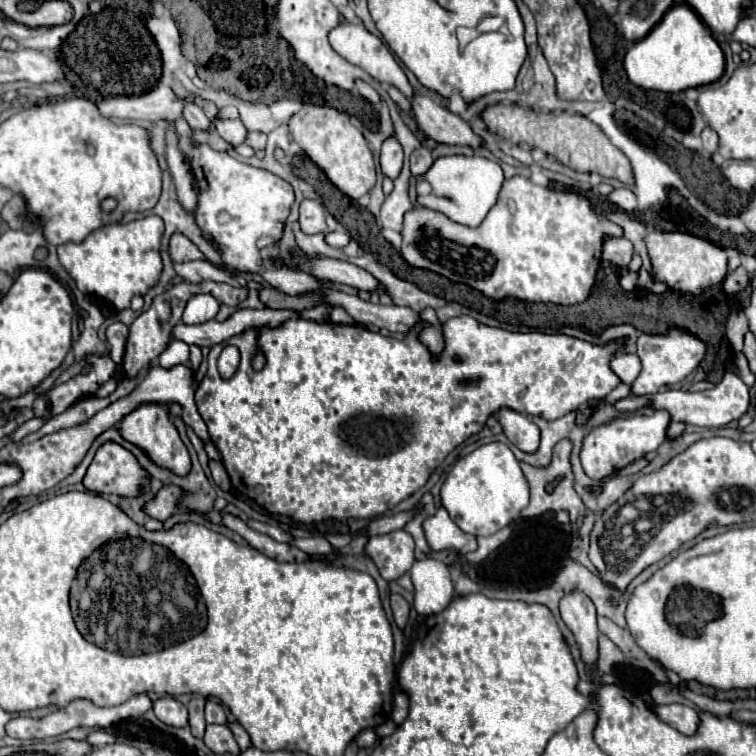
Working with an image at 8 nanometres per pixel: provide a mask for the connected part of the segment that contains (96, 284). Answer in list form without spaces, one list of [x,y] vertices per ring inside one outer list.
[[[146,216],[128,224],[108,224],[90,232],[82,242],[66,242],[58,246],[62,266],[76,280],[78,290],[94,298],[102,298],[116,310],[130,306],[134,296],[144,296],[150,286],[160,278],[162,258],[160,240],[164,234],[164,222],[158,216]]]

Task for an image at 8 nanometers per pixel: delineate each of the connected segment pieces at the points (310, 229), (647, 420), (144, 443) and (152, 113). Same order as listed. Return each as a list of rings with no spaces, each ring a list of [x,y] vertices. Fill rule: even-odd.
[[[304,200],[300,204],[300,230],[304,234],[326,232],[326,210],[318,200]]]
[[[654,410],[654,414],[634,414],[634,416],[620,416],[612,418],[606,424],[600,424],[592,428],[584,440],[582,440],[582,450],[580,450],[580,462],[584,472],[592,480],[602,480],[610,474],[616,474],[620,468],[628,466],[634,460],[644,458],[646,454],[654,452],[664,440],[666,440],[666,430],[670,424],[670,412],[668,410]]]
[[[146,404],[146,406],[140,406],[136,408],[134,412],[130,412],[122,422],[120,422],[120,434],[126,442],[138,446],[140,450],[146,452],[146,456],[160,468],[166,468],[170,470],[172,474],[176,476],[186,476],[192,468],[190,464],[190,456],[188,456],[188,450],[186,446],[182,444],[180,436],[178,436],[178,430],[174,428],[170,416],[168,416],[168,410],[166,406],[162,404]]]
[[[166,84],[154,86],[154,90],[142,96],[104,98],[98,110],[104,118],[134,118],[134,120],[176,120],[182,116],[182,102],[174,98],[174,92]]]

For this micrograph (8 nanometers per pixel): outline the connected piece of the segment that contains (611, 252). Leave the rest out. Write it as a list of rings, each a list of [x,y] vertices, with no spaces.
[[[622,238],[606,240],[604,246],[602,246],[602,260],[614,262],[616,266],[626,268],[628,262],[632,260],[632,246],[630,246],[630,242],[626,242]]]

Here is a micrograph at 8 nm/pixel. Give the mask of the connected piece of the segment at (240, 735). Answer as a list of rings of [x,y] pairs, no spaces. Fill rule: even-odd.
[[[230,724],[230,730],[232,730],[232,734],[234,734],[234,738],[236,738],[236,742],[238,742],[238,746],[240,746],[242,752],[248,750],[248,748],[252,748],[252,740],[250,740],[248,732],[240,724]]]

